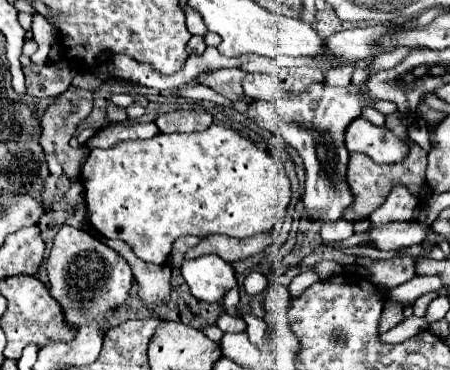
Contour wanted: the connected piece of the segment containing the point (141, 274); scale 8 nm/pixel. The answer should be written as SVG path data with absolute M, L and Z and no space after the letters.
M83 227L91 237L99 239L101 243L113 247L119 255L123 255L131 269L133 269L133 277L139 283L139 297L143 299L143 303L147 307L153 305L161 305L167 301L169 293L171 293L171 267L169 265L155 265L155 263L147 263L143 259L139 259L137 255L133 255L133 249L119 239L107 239L99 233L95 233L89 227Z

